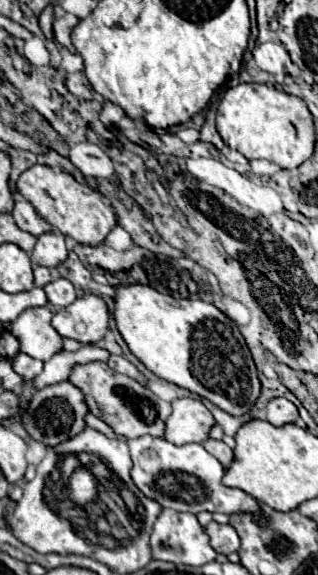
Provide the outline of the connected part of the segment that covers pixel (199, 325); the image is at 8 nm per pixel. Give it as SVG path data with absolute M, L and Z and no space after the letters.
M140 283L116 287L114 303L116 327L146 369L178 387L198 393L234 417L252 409L260 395L254 361L236 323L216 305L202 299L162 295Z

